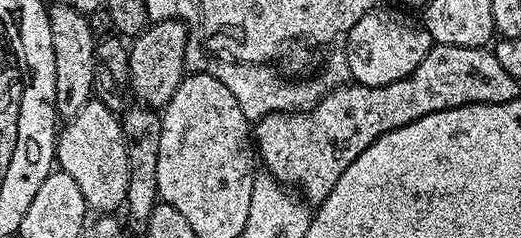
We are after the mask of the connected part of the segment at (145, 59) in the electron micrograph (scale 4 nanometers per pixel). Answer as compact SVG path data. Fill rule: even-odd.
M177 18L152 22L139 35L131 39L128 46L126 83L132 89L137 103L149 108L163 108L174 96L182 79L186 77L184 56L190 45L189 27Z

